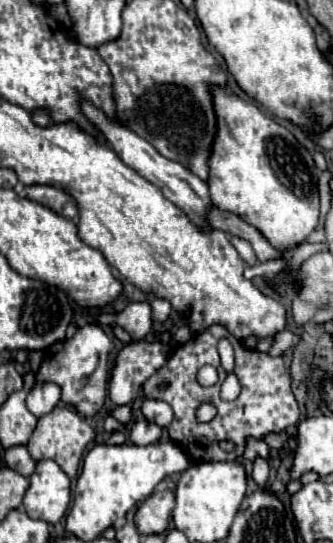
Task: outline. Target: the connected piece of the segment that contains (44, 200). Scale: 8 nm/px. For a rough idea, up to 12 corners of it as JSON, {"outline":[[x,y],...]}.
{"outline":[[48,185],[24,187],[22,195],[66,219],[78,217],[74,199]]}

